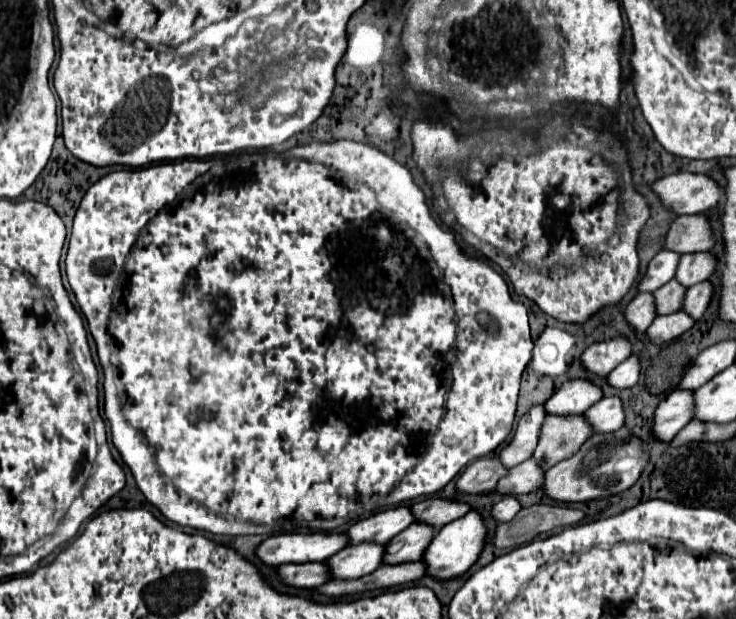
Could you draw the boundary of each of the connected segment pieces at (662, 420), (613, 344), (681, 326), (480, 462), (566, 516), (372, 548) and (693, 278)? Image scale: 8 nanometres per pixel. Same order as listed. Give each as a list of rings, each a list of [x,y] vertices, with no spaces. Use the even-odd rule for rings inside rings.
[[[675,389],[659,403],[653,425],[653,435],[657,439],[671,441],[693,419],[693,395],[695,391]]]
[[[615,337],[611,341],[601,341],[591,345],[583,355],[583,365],[595,375],[609,375],[621,361],[631,357],[633,343],[627,337]]]
[[[677,311],[673,315],[659,315],[647,329],[647,335],[651,337],[653,343],[673,341],[679,335],[683,335],[689,327],[693,327],[693,323],[695,323],[693,317],[687,315],[685,311]]]
[[[481,457],[463,471],[457,487],[463,493],[493,491],[497,487],[497,479],[501,479],[501,475],[507,475],[507,471],[509,469],[499,461],[499,457]]]
[[[531,505],[521,509],[511,523],[499,523],[495,533],[497,547],[517,547],[533,541],[537,535],[557,527],[575,525],[585,517],[583,511],[563,505]]]
[[[359,543],[345,547],[345,551],[339,551],[325,563],[333,571],[335,579],[357,579],[361,575],[369,575],[371,571],[375,571],[381,565],[383,555],[385,555],[385,545]]]
[[[713,251],[681,255],[675,279],[681,285],[691,287],[695,283],[701,283],[701,281],[709,279],[717,271],[717,265],[719,265],[719,261],[717,261],[717,255]]]

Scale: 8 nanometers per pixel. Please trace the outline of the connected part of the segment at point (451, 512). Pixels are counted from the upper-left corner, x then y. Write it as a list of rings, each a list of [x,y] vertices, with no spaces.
[[[429,497],[425,501],[419,501],[411,507],[413,515],[421,523],[431,523],[435,529],[441,529],[443,525],[463,517],[467,511],[471,511],[471,505],[465,501],[455,499],[441,499],[441,497]]]

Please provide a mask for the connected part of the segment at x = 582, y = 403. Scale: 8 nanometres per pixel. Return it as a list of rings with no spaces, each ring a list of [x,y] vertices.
[[[589,379],[565,381],[559,391],[545,403],[549,415],[585,413],[593,403],[603,399],[603,389]]]

